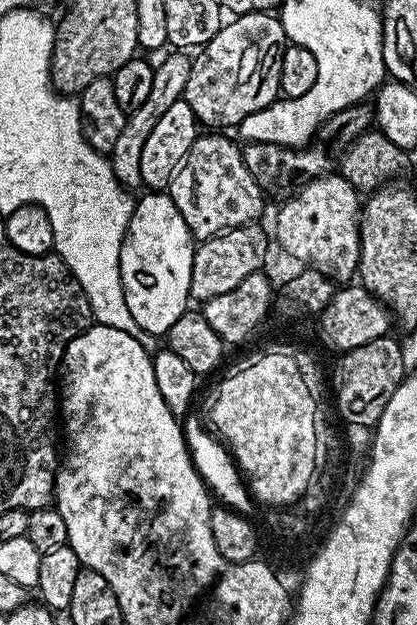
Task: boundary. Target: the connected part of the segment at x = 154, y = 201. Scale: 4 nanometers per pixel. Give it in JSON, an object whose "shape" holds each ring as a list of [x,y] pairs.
{"shape":[[[146,193],[135,202],[120,249],[120,277],[128,310],[136,325],[149,335],[165,336],[188,309],[195,246],[196,240],[170,194]]]}

